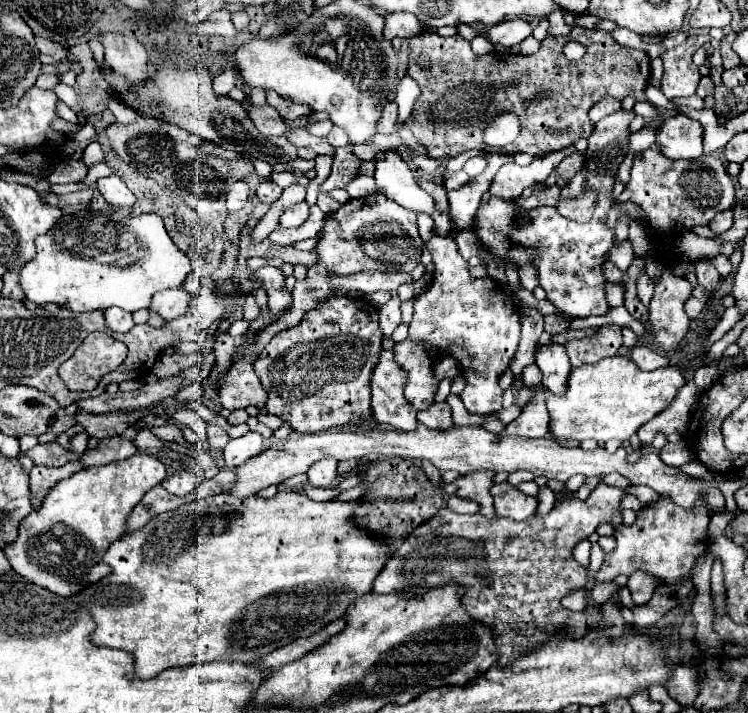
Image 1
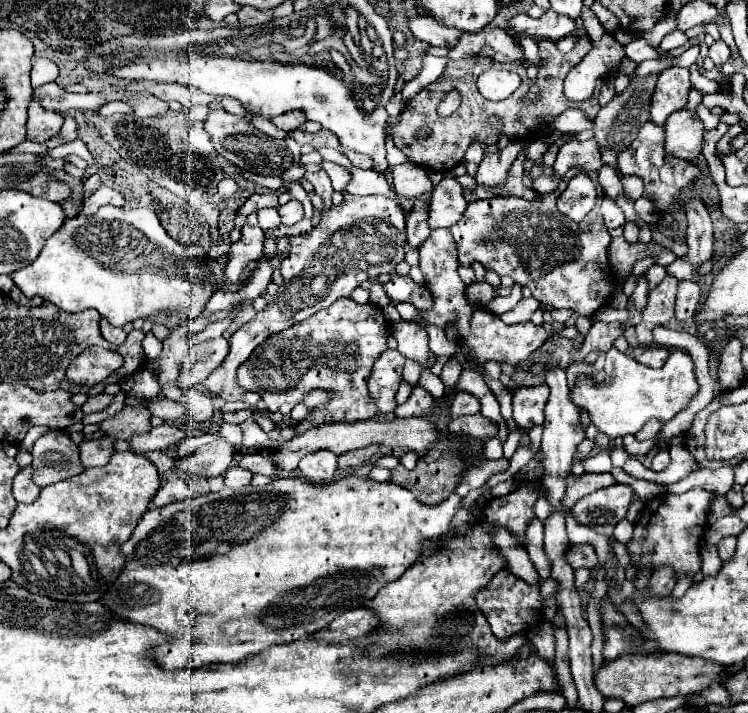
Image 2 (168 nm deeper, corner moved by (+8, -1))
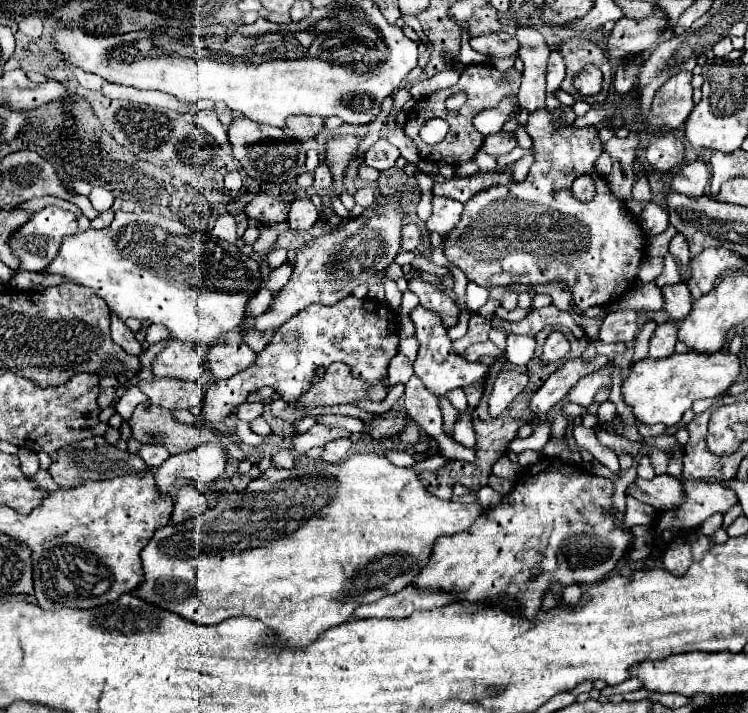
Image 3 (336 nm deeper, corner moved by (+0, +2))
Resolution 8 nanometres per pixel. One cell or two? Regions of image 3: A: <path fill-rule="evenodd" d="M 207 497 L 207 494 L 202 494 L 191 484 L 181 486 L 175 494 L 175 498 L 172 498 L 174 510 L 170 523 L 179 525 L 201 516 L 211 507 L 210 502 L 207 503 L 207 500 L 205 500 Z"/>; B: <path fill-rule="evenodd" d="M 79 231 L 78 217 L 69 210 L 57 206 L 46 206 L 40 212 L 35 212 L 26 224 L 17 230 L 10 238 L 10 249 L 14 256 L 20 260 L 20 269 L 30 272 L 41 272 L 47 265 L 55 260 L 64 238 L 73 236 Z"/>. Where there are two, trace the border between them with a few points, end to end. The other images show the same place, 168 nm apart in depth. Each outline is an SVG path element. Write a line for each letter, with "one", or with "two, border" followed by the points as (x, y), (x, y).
A: one
B: one

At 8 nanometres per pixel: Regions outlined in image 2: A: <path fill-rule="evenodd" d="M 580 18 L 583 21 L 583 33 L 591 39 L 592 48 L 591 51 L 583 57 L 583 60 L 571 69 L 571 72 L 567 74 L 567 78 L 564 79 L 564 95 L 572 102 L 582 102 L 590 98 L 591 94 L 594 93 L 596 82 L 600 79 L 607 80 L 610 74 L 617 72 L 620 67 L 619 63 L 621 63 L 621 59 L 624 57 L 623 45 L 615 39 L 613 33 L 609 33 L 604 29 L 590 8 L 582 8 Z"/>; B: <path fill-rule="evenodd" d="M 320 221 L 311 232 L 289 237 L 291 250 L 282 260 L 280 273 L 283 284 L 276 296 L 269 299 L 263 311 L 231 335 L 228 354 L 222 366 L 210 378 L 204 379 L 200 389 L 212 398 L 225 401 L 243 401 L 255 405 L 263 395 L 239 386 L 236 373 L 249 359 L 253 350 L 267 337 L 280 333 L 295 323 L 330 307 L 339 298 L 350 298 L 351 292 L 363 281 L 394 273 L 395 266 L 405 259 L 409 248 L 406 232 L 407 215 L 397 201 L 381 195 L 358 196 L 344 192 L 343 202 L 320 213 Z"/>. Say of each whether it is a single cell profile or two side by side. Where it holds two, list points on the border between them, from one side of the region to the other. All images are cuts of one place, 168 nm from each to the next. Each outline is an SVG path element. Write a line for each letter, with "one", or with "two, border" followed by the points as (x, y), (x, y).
A: one
B: one

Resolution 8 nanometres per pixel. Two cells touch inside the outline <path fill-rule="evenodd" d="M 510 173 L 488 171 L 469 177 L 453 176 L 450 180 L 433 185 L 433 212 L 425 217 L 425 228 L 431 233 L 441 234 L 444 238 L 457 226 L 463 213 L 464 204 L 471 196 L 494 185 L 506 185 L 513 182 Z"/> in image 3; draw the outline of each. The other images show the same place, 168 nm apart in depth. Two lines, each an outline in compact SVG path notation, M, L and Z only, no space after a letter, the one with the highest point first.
M488 171L482 174L474 174L469 177L453 176L450 180L442 181L442 183L435 183L433 185L433 197L443 196L457 200L461 204L465 204L471 196L482 192L486 188L494 185L506 185L513 182L514 179L510 173L497 173L495 171Z
M443 196L432 198L433 212L431 216L425 217L425 228L431 233L441 234L444 238L457 226L461 219L464 205L457 200Z

